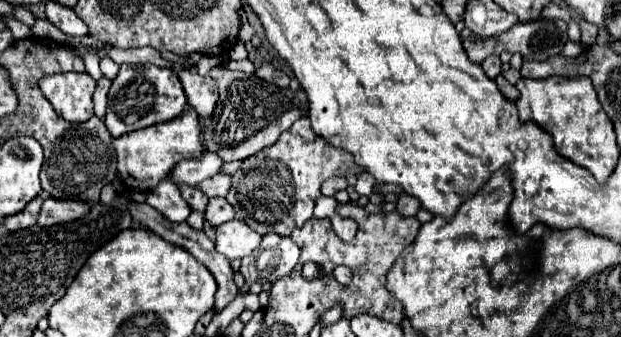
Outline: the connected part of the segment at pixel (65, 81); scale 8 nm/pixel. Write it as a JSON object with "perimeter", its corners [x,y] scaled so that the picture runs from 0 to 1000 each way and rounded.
{"perimeter":[[[89,217],[63,240],[69,282],[82,300],[89,335],[111,365],[134,365],[150,347],[150,270],[156,258],[153,234],[140,217]]]}

